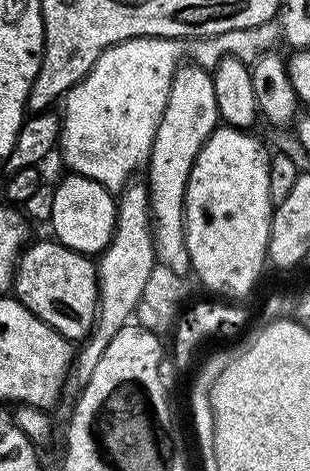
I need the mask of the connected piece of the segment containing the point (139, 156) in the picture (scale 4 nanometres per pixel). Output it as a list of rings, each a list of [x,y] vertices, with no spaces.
[[[272,21],[251,29],[235,30],[217,37],[193,39],[188,42],[163,38],[135,38],[109,47],[81,82],[64,93],[65,114],[60,117],[59,153],[61,152],[66,166],[69,167],[66,169],[70,173],[99,182],[99,186],[109,192],[120,193],[121,189],[134,179],[133,172],[139,171],[140,168],[142,171],[149,163],[151,146],[155,142],[155,130],[167,106],[173,71],[185,57],[201,68],[210,70],[227,56],[235,56],[251,64],[258,56],[270,51],[280,38],[280,27],[276,21]]]

